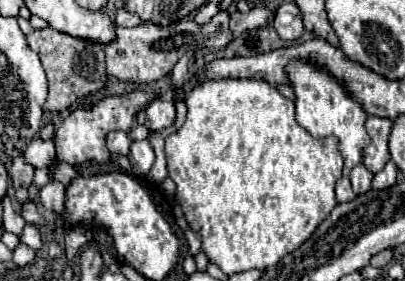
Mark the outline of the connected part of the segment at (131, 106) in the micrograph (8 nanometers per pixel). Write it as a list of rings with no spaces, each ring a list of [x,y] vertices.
[[[130,91],[126,95],[108,95],[90,107],[80,105],[72,109],[54,133],[56,159],[68,165],[82,165],[84,161],[108,161],[110,153],[106,149],[106,135],[110,131],[128,131],[134,125],[134,117],[156,97],[158,95],[146,91]]]

